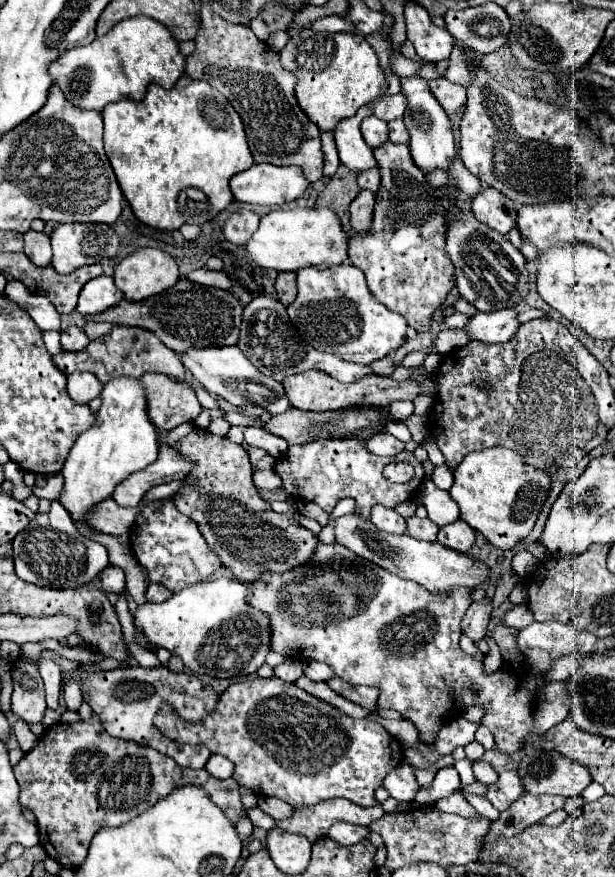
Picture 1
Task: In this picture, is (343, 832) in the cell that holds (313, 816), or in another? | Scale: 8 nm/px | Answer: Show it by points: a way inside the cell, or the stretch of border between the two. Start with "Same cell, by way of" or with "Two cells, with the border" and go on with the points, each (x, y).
Two cells, with the border (328, 836), (329, 829), (339, 821), (346, 821), (347, 823), (354, 823), (355, 825), (360, 826), (369, 826)

